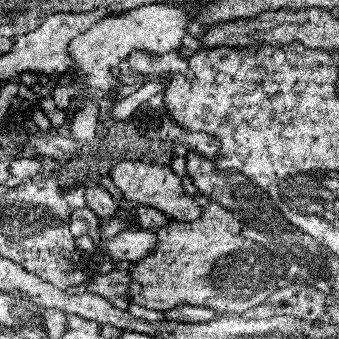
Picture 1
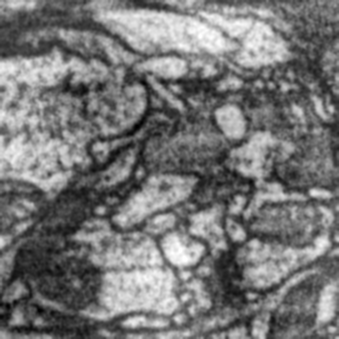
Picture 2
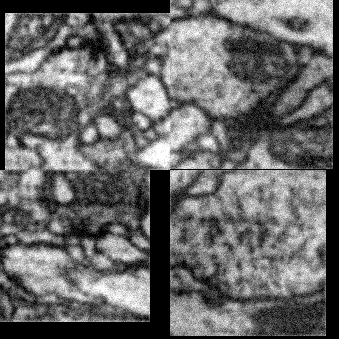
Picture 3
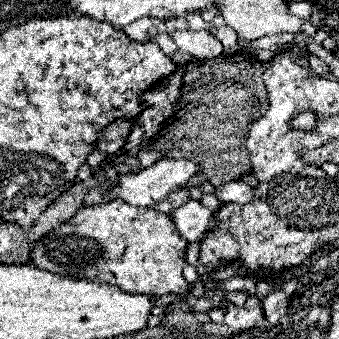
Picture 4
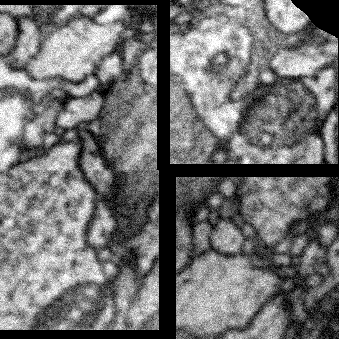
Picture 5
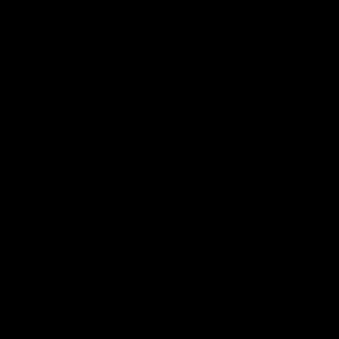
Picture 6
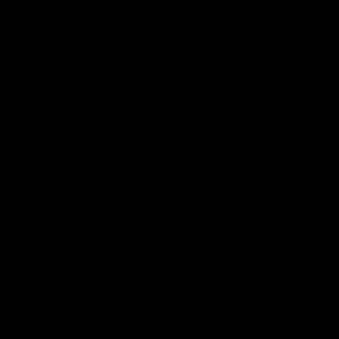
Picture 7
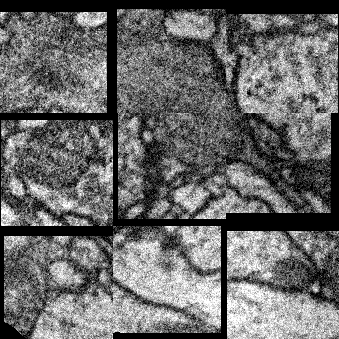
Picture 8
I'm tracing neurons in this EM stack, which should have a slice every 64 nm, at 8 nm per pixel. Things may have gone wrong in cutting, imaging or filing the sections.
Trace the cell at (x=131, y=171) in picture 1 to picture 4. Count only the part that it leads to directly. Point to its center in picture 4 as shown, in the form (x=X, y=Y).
(x=143, y=189)

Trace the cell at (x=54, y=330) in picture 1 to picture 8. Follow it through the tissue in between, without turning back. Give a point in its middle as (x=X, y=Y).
(x=66, y=276)

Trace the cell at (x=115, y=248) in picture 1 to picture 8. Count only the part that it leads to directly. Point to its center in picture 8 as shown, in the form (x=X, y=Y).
(x=191, y=196)

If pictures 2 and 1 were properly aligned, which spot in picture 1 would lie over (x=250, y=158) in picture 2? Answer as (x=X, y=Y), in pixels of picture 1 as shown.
(x=67, y=153)

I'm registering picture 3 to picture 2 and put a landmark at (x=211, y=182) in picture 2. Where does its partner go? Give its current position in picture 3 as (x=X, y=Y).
(x=108, y=158)

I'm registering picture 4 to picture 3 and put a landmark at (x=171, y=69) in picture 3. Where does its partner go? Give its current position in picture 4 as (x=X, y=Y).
(x=171, y=243)

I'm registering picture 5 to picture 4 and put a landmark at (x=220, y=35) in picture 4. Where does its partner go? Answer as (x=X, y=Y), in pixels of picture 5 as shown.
(x=87, y=89)

